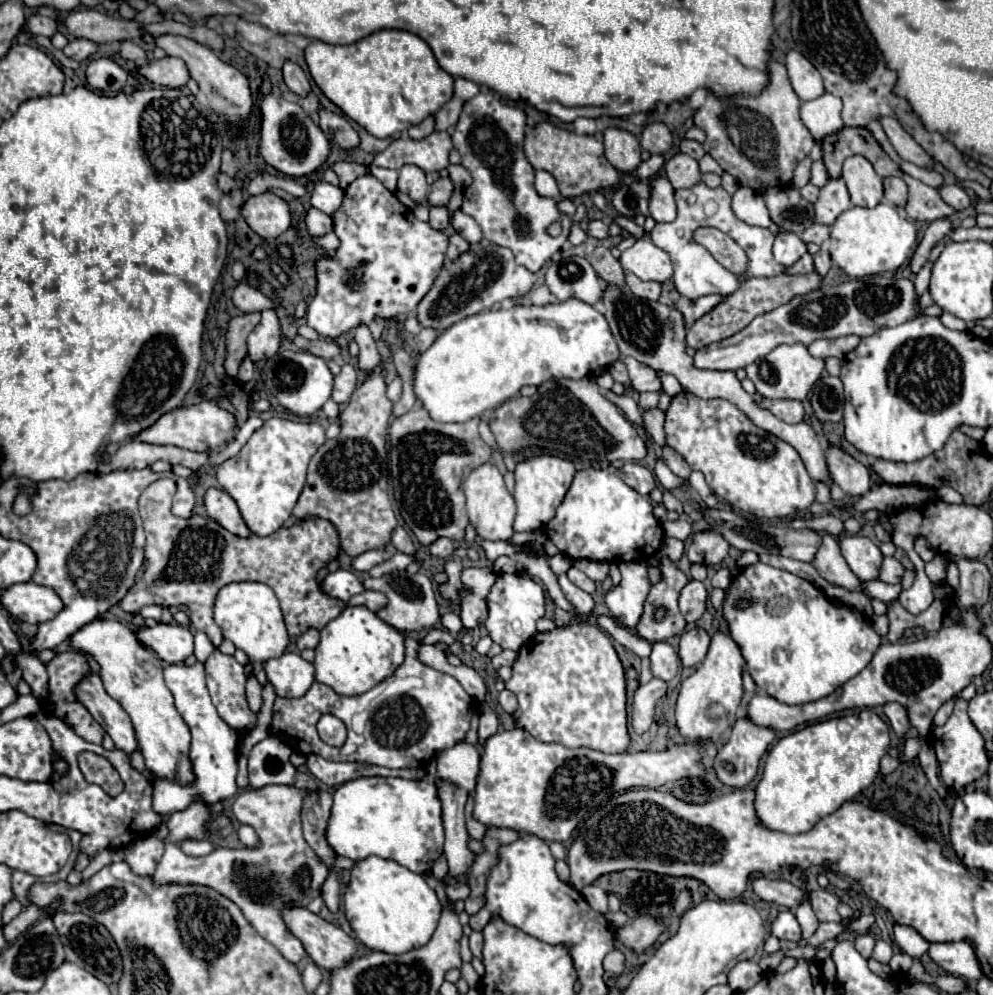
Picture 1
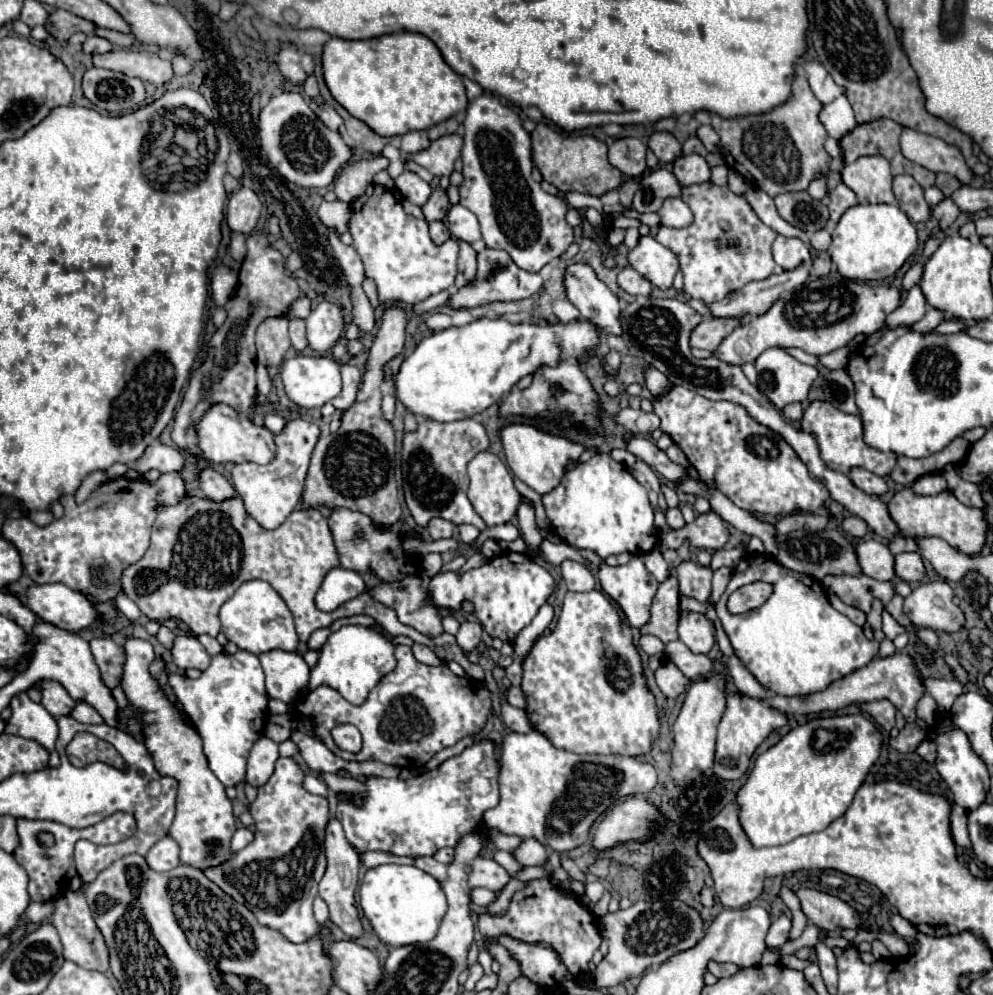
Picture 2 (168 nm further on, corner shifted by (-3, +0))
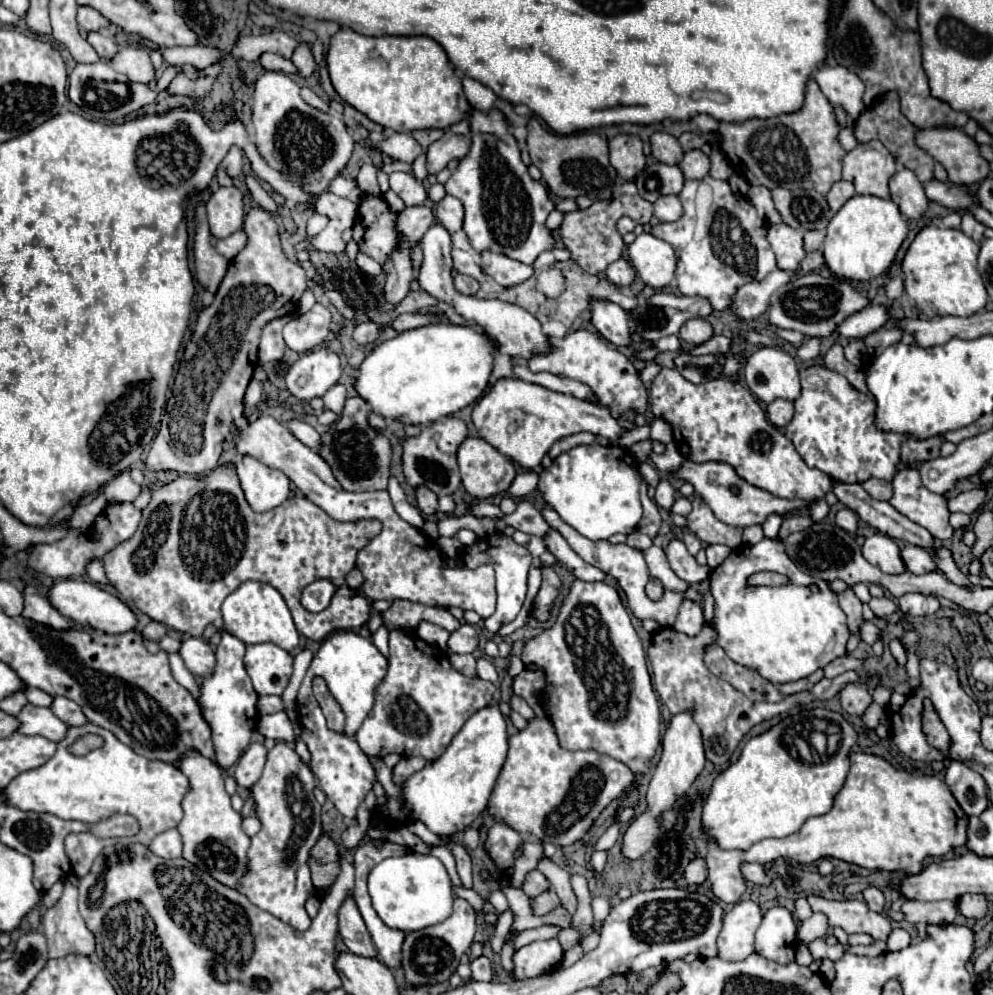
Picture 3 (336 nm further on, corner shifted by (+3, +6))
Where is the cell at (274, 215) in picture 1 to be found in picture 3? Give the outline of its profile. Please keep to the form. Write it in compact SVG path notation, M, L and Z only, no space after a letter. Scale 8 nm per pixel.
M236 186L218 188L206 204L210 234L216 238L226 238L240 230L244 224L244 200Z

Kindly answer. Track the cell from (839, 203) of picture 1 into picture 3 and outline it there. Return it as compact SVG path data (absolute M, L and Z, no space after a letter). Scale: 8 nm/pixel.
M846 180L836 182L836 184L830 188L828 196L826 196L830 210L832 210L832 212L838 212L838 210L842 208L842 204L844 204L848 198L852 198L854 194L856 194L856 190L854 190L854 184L852 184L852 182L846 182Z

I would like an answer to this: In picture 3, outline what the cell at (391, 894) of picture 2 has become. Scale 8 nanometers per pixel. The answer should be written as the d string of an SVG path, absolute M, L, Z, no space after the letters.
M416 852L386 858L376 864L368 874L368 894L380 920L394 930L414 932L438 924L450 916L452 910L452 882L444 864L434 856L422 856Z

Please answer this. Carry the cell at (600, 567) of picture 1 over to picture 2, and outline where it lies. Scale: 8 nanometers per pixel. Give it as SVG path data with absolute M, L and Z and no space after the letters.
M544 538L544 540L540 542L540 548L542 548L542 552L544 552L546 560L548 560L548 562L552 562L552 564L556 564L556 566L560 566L566 558L572 558L572 560L578 560L578 562L582 562L582 564L584 564L584 558L582 558L574 548L566 546L564 542L554 544L554 542L550 542L548 538Z

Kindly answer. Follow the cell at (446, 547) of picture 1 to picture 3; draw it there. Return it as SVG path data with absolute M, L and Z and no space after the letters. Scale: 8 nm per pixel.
M422 488L416 492L416 500L418 500L418 508L426 518L432 518L438 512L438 498L434 494L430 494L430 490Z

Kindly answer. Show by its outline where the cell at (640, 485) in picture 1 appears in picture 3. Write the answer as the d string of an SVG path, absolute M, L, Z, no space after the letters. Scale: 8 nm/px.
M640 478L640 500L642 500L642 508L644 508L644 516L642 516L642 522L638 524L638 530L642 534L648 534L648 536L656 536L658 530L660 530L660 512L658 512L658 506L654 500L648 498L648 484L644 478Z

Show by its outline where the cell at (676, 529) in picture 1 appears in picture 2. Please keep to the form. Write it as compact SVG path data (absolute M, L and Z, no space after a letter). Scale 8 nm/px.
M668 508L668 510L666 510L666 520L668 520L668 524L670 524L674 530L684 526L684 518L682 518L680 508Z

